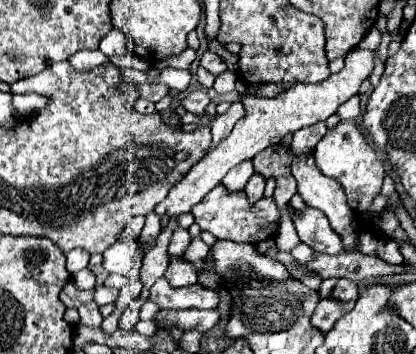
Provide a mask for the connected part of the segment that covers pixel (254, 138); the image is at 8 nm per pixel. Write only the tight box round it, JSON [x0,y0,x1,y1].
[154,48,374,218]

